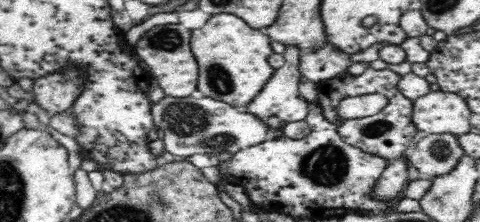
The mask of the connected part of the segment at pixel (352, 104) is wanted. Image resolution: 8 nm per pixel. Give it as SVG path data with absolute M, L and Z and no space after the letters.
M377 92L343 98L337 107L337 114L339 114L339 120L373 116L378 114L388 103L389 98Z

